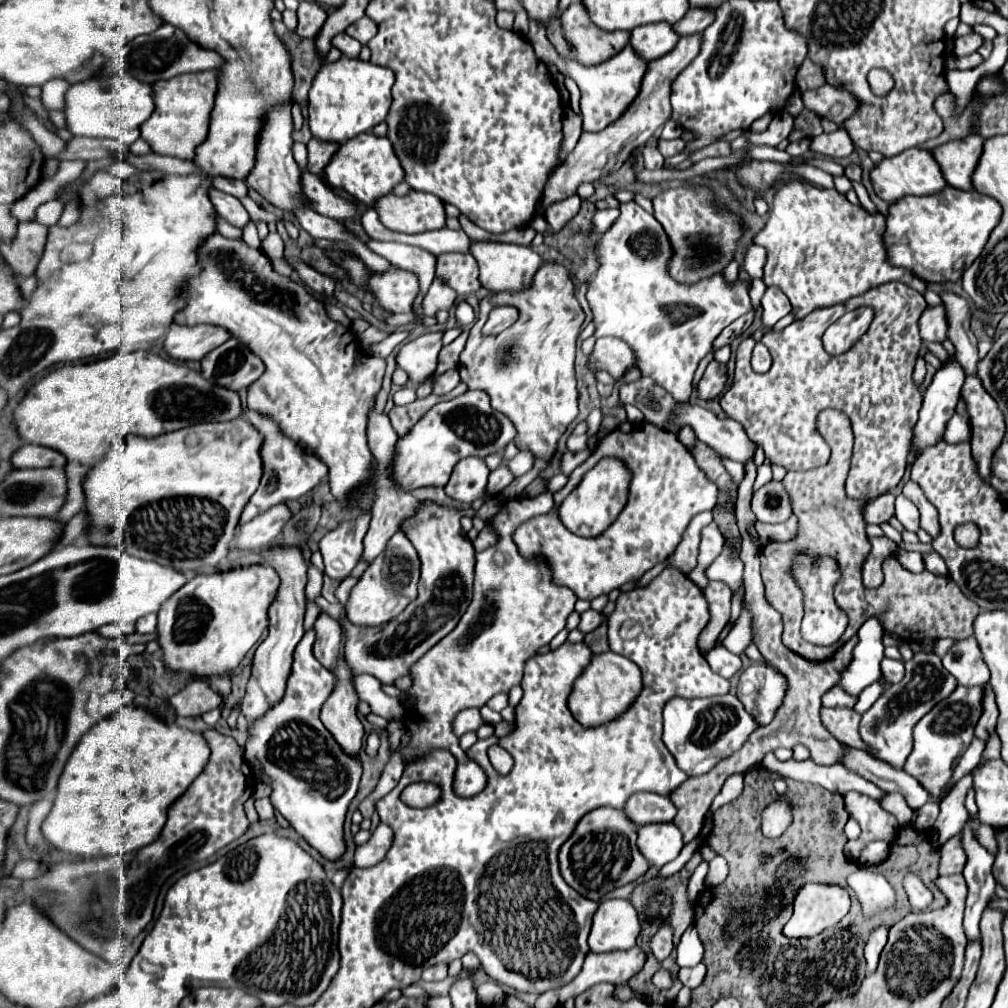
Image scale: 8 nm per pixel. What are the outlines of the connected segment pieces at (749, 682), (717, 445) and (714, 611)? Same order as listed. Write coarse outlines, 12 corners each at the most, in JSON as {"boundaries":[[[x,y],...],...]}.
{"boundaries":[[[768,664],[740,674],[738,698],[760,722],[772,722],[786,676]],[[676,404],[678,426],[722,458],[748,464],[756,454],[742,424],[702,406]],[[708,582],[702,590],[710,622],[700,632],[702,652],[714,640],[730,620],[732,590],[724,582]]]}

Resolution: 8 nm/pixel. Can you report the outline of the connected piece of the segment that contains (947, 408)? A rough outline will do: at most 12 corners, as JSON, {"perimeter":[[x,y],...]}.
{"perimeter":[[956,360],[944,364],[914,426],[912,456],[938,444],[964,384]]}

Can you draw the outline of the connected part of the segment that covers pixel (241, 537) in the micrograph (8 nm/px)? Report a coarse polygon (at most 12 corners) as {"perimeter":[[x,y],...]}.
{"perimeter":[[278,504],[240,528],[238,550],[270,544],[292,518]]}

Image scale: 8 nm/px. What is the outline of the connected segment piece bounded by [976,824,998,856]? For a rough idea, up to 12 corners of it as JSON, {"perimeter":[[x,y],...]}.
{"perimeter":[[982,824],[976,838],[996,856],[998,844],[990,826]]}

